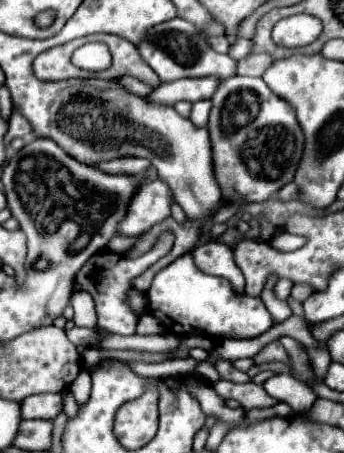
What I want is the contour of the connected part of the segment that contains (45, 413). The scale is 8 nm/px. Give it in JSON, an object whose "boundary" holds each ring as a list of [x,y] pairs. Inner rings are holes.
{"boundary":[[[62,393],[32,395],[22,403],[22,419],[54,419],[62,411]]]}

